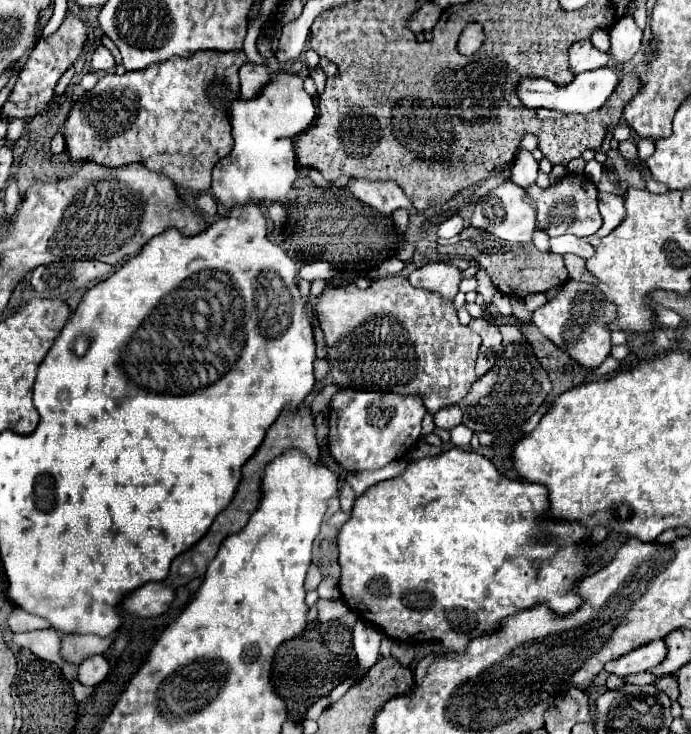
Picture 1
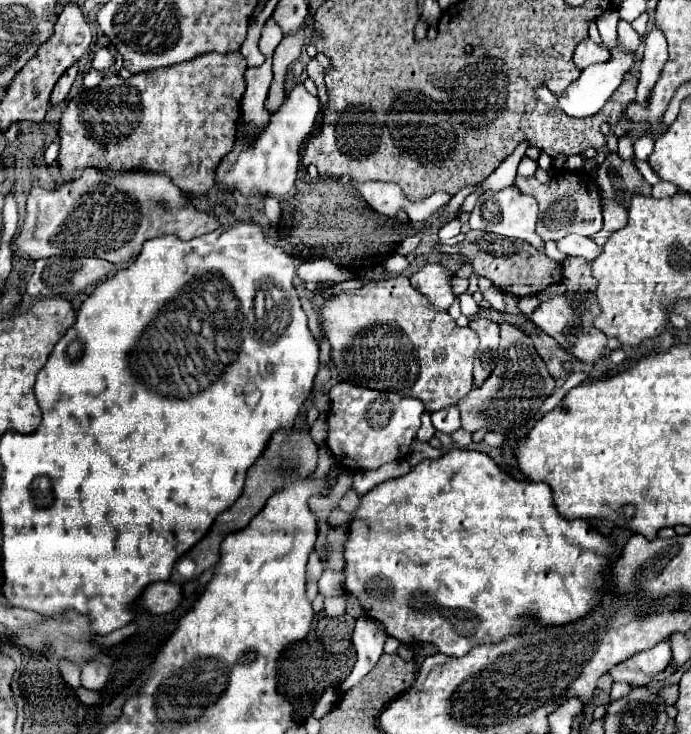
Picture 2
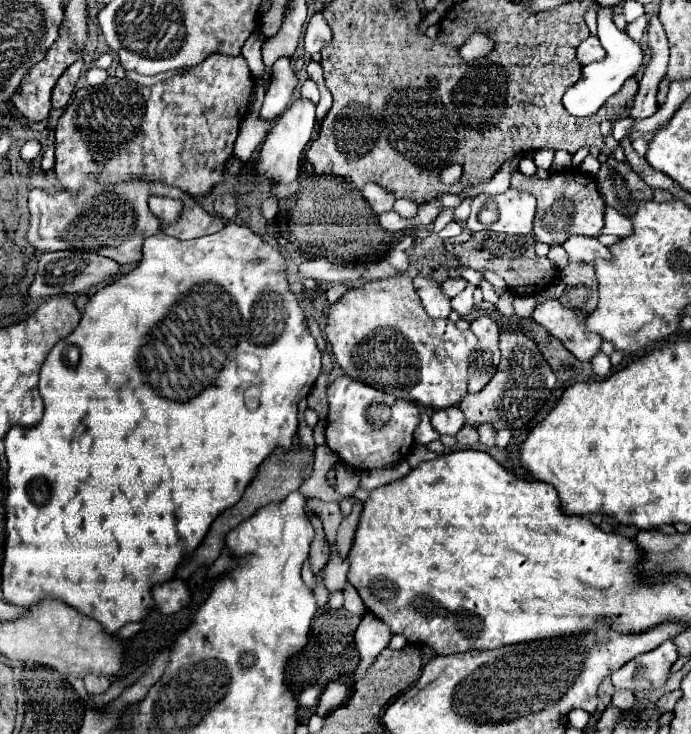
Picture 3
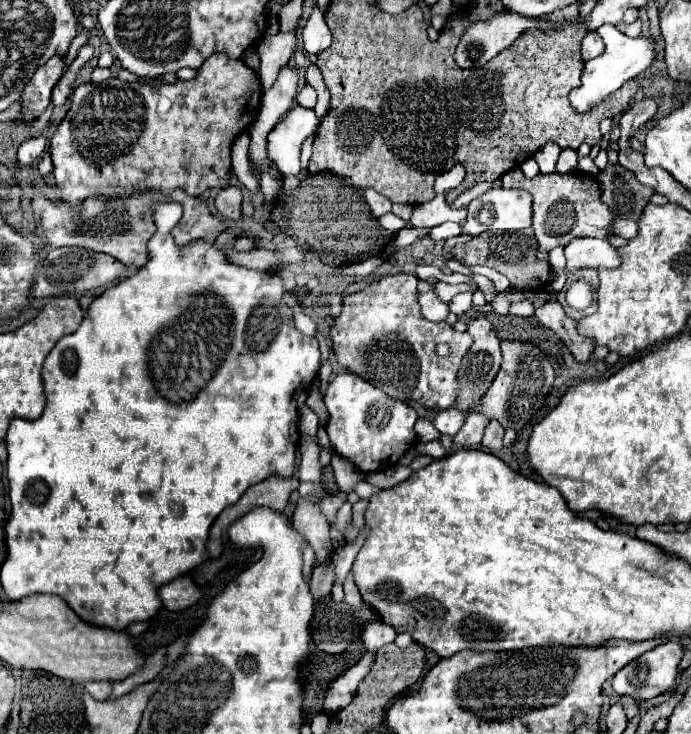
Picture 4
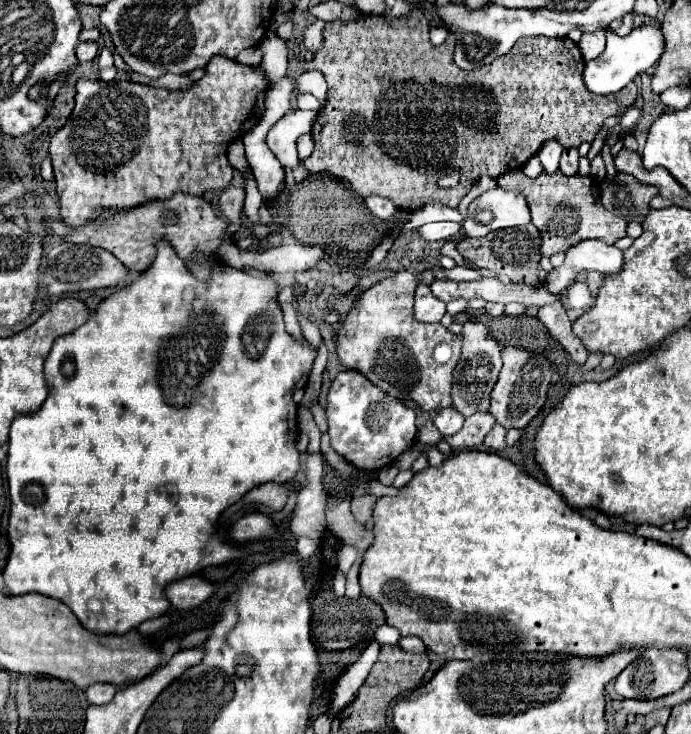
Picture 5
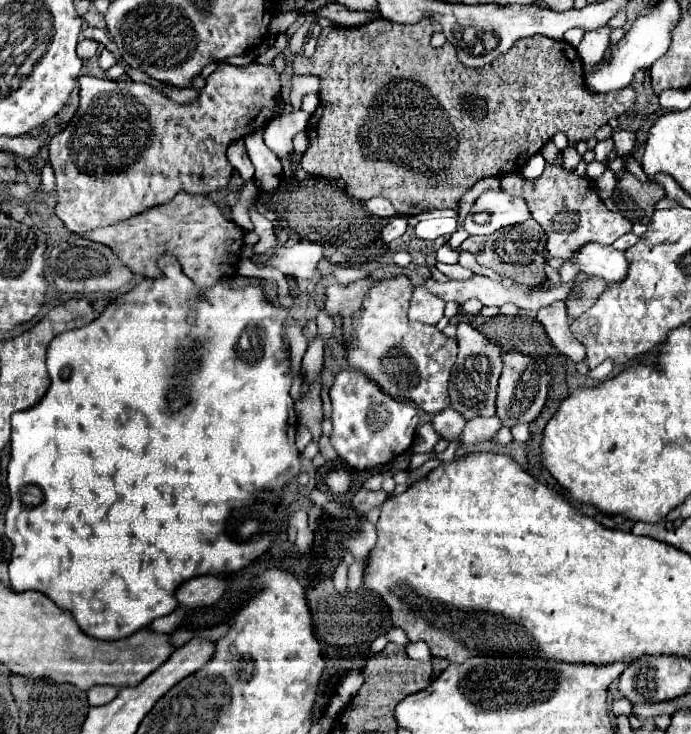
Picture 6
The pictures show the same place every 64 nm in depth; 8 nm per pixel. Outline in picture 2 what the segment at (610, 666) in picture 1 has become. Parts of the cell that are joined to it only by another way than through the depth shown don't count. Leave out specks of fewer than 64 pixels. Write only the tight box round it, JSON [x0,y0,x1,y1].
[610,640,672,686]

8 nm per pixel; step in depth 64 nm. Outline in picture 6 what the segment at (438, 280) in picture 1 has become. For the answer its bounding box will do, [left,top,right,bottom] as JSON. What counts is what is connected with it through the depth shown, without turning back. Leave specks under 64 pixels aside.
[410,286,444,324]

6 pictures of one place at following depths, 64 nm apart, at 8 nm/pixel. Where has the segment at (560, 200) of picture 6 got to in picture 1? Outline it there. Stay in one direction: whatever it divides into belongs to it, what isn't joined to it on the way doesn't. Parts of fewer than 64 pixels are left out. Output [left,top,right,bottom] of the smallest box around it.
[526,174,602,236]

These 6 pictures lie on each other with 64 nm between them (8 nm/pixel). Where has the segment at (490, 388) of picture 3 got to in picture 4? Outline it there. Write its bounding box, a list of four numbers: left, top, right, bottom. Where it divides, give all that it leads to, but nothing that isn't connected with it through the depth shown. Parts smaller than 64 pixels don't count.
[472,340,554,430]

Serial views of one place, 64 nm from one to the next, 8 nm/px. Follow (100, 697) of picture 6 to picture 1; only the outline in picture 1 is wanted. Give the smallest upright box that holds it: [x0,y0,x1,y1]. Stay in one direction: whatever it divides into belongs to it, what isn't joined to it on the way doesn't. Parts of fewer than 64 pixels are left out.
[78,656,108,686]

